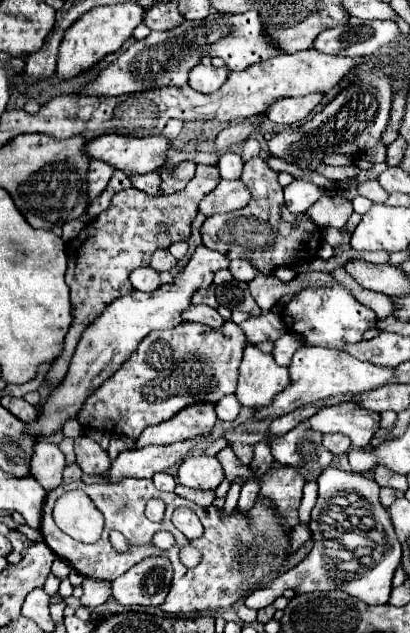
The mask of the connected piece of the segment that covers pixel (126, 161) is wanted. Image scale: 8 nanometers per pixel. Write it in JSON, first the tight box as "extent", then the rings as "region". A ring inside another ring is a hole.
{"extent":[84,135,172,177],"region":[[[102,135],[90,139],[84,151],[90,159],[106,161],[114,169],[124,171],[126,177],[132,177],[160,169],[166,161],[170,145],[172,143],[164,135],[142,137],[142,139]]]}

